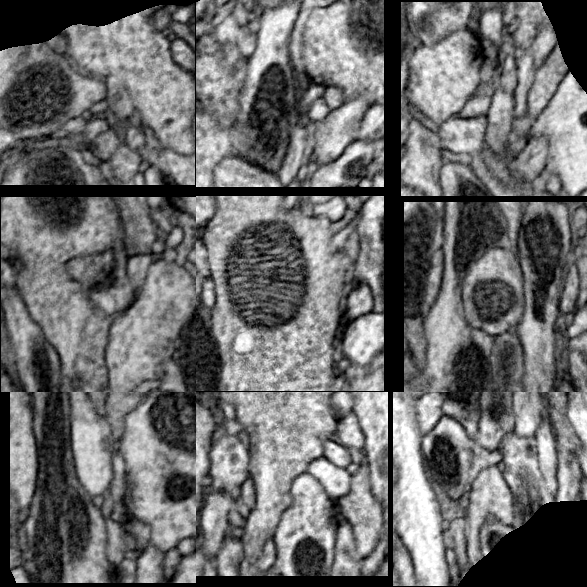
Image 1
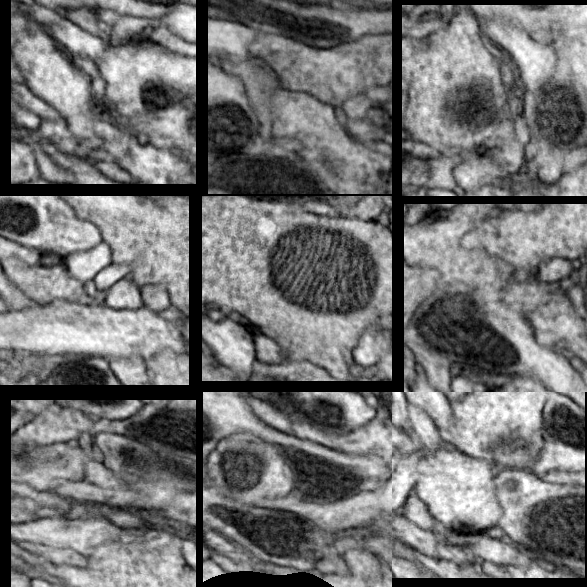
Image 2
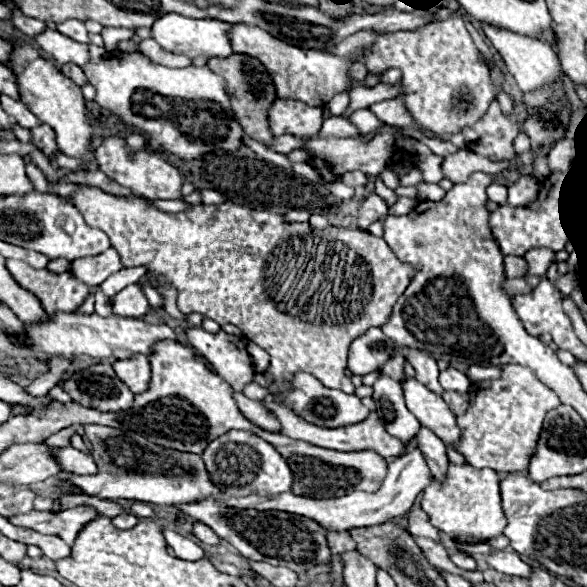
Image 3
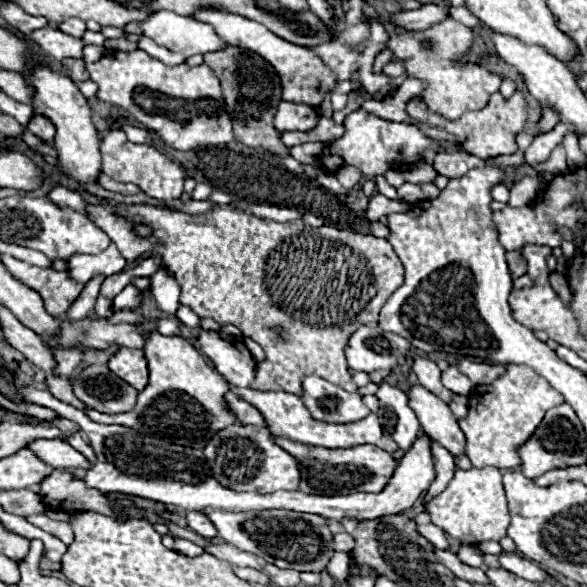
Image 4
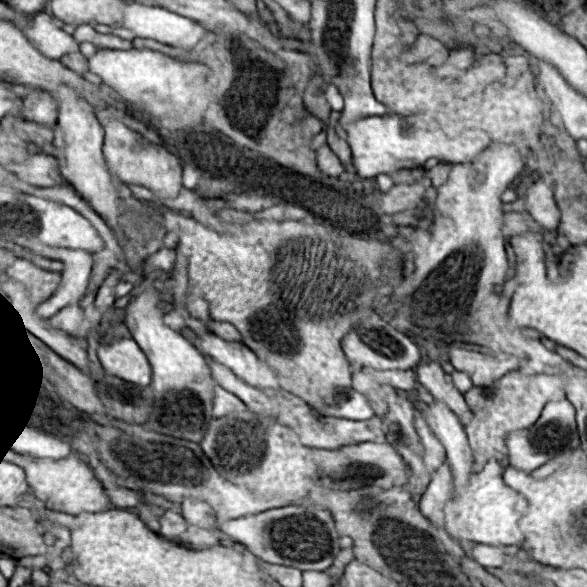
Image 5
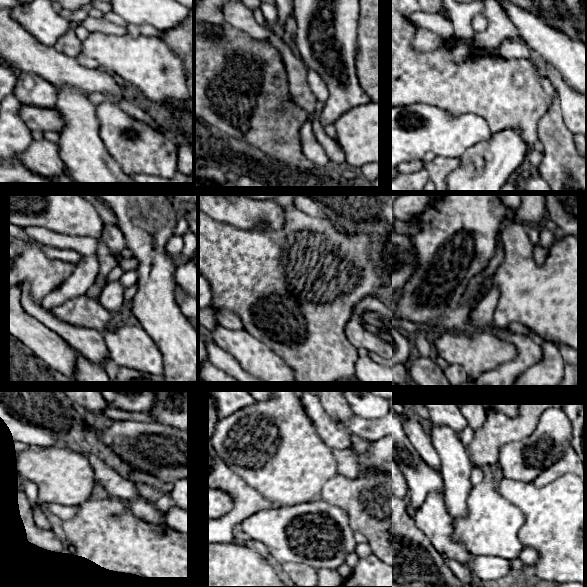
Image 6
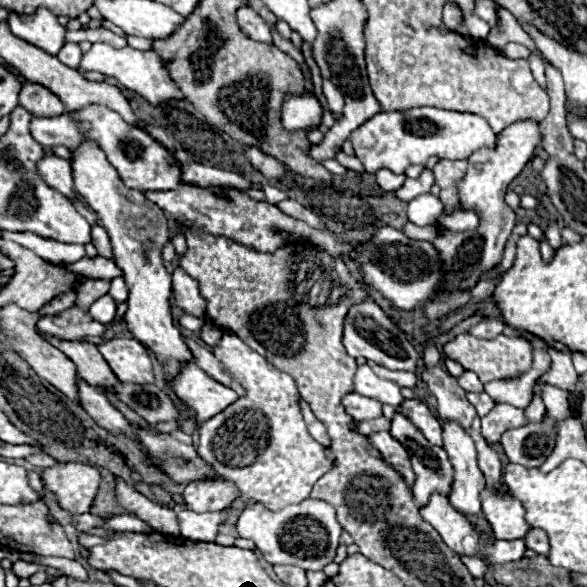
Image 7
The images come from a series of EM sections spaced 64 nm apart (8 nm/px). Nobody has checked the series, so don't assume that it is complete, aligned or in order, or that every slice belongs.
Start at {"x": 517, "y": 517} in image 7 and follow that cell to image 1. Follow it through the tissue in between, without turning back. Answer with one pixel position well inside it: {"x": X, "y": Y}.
{"x": 442, "y": 76}

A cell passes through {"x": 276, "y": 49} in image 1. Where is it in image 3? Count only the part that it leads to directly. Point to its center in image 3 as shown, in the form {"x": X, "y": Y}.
{"x": 456, "y": 305}

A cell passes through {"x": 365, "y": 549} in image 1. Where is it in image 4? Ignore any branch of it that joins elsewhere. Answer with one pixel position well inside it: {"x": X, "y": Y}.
{"x": 58, "y": 292}

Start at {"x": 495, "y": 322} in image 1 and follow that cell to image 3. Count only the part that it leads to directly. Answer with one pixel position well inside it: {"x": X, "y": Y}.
{"x": 241, "y": 464}

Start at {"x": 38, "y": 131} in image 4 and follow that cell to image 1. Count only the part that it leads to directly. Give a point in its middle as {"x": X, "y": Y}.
{"x": 229, "y": 557}

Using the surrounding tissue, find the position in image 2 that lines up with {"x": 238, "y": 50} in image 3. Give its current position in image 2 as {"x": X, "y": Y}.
{"x": 250, "y": 48}

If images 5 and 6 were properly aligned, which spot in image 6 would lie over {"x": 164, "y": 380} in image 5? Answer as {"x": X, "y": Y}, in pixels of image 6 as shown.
{"x": 173, "y": 369}

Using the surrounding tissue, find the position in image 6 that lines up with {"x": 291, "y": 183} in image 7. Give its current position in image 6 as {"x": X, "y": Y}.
{"x": 277, "y": 173}

